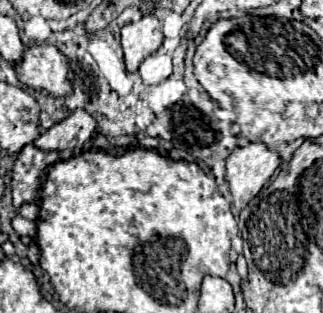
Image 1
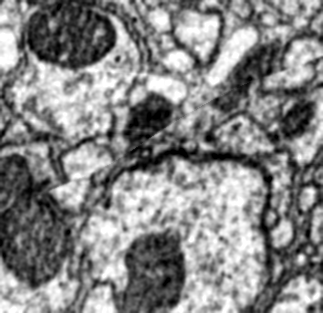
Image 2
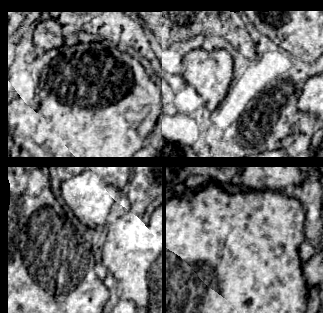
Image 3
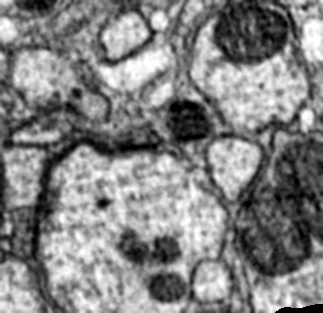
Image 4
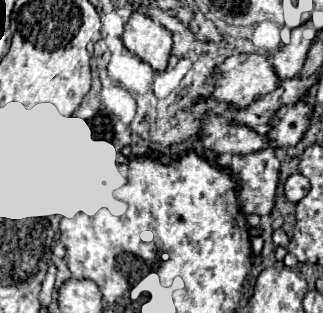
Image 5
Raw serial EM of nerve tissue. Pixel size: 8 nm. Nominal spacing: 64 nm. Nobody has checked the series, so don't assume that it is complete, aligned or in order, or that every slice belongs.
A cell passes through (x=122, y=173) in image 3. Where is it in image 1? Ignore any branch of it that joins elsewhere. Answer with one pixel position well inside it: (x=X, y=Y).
(x=268, y=70)

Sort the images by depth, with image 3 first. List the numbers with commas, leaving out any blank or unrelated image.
3, 2, 1, 5, 4

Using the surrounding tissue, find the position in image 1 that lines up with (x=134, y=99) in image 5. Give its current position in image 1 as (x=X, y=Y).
(x=152, y=95)

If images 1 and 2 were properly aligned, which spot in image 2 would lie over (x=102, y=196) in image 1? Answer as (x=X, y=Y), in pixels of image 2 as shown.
(x=206, y=204)

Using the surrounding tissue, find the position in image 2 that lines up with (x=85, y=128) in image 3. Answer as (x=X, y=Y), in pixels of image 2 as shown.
(x=67, y=85)

